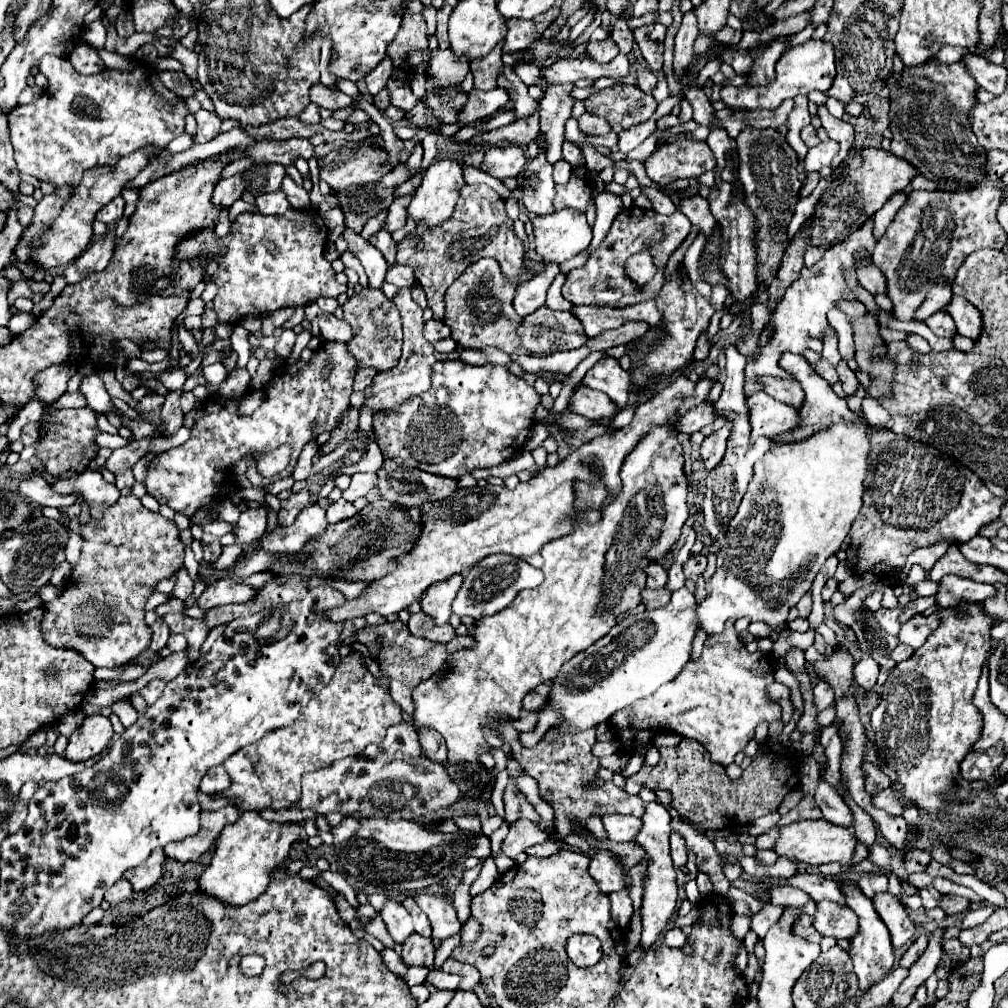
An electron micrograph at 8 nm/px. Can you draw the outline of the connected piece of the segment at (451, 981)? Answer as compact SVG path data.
M431 971L426 982L430 982L438 990L456 990L461 981L461 977L450 973L440 971Z

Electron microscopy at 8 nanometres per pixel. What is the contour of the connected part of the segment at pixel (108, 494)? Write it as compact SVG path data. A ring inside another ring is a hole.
M84 470L70 478L60 478L52 484L52 490L58 494L80 492L80 498L88 504L90 514L98 520L104 516L104 510L120 498L116 484L108 484L98 470Z

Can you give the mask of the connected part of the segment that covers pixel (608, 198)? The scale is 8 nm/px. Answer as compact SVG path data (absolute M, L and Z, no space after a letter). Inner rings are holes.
M602 192L595 198L596 221L592 228L593 239L590 250L595 250L605 238L614 218L624 210L621 197L609 192Z

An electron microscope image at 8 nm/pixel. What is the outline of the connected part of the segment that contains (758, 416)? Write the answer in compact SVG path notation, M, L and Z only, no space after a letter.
M766 392L754 394L754 398L746 398L746 404L750 406L750 426L752 426L754 442L760 436L774 438L786 434L794 430L800 422L798 412L794 408L776 402Z

